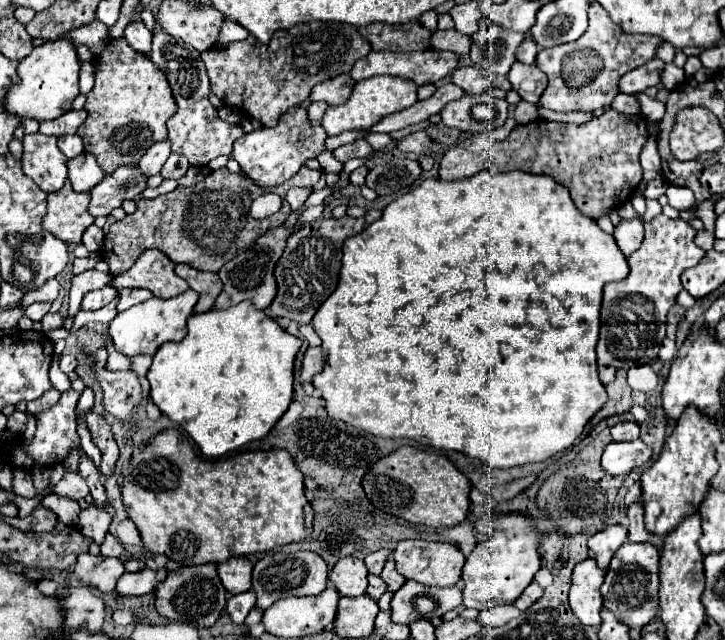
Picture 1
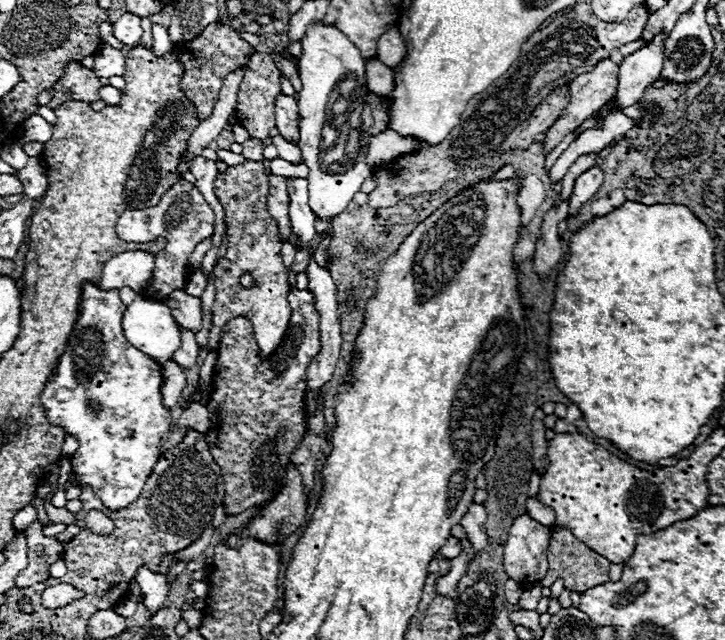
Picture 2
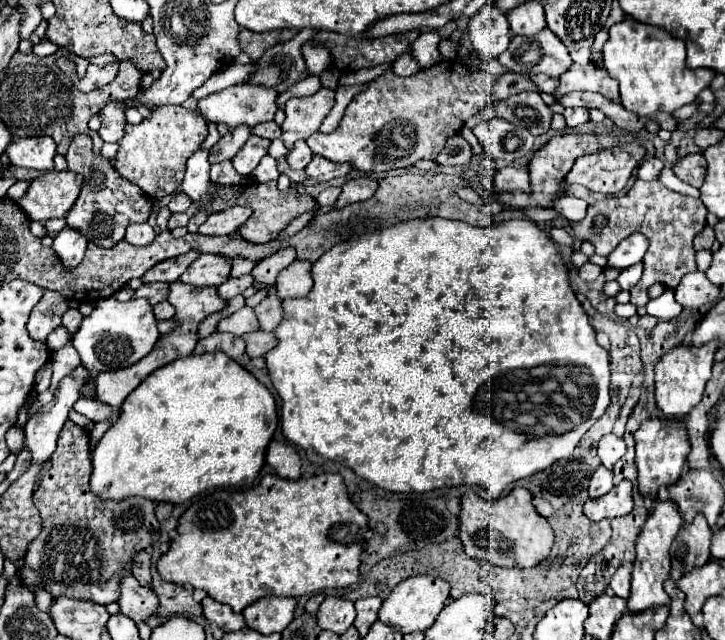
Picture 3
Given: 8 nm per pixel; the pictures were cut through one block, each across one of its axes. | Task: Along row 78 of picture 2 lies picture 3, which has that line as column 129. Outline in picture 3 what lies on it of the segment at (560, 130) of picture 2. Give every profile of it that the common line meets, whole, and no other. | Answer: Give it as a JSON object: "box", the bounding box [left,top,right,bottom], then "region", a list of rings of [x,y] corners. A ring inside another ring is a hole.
{"box":[120,574,158,622],"region":[[[128,574],[120,580],[120,612],[128,618],[132,618],[134,622],[146,620],[154,614],[154,610],[158,608],[158,598],[152,592],[152,588],[140,586],[138,580]]]}

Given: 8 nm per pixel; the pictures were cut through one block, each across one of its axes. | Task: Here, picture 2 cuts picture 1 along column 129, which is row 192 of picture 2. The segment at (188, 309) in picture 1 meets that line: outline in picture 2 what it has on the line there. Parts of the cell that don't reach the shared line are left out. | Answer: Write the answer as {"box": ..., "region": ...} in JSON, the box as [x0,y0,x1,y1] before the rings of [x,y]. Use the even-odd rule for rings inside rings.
{"box":[298,20,372,218],"region":[[[322,20],[312,22],[306,30],[306,36],[300,40],[302,54],[298,58],[302,92],[298,94],[300,110],[300,150],[304,164],[310,168],[308,192],[310,208],[322,216],[330,218],[340,214],[352,196],[360,190],[362,182],[371,175],[371,167],[366,162],[366,146],[370,140],[372,116],[366,104],[366,58],[342,34],[336,26],[328,26]],[[326,122],[338,130],[338,140],[332,150],[322,148],[322,128]]]}

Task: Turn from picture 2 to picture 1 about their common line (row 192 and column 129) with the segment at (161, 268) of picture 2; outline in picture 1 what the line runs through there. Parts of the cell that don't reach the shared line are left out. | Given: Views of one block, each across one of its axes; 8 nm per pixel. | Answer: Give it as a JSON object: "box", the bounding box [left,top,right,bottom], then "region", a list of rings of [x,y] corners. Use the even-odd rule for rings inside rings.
{"box":[90,166,148,216],"region":[[[122,166],[114,174],[108,174],[90,192],[92,216],[108,216],[114,208],[120,208],[124,200],[136,200],[148,188],[148,178],[138,166]]]}

